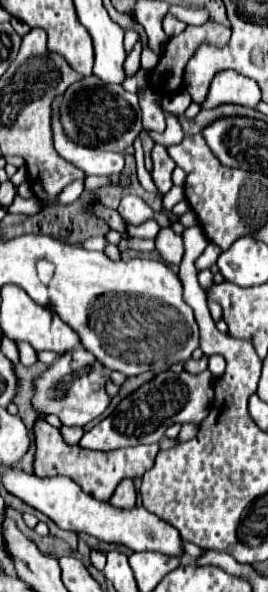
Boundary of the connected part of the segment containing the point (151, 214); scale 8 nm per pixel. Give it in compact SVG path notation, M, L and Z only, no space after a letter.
M125 195L119 205L119 215L125 219L129 225L141 225L147 219L155 219L160 227L171 227L172 221L163 213L156 212L143 199L137 195Z

